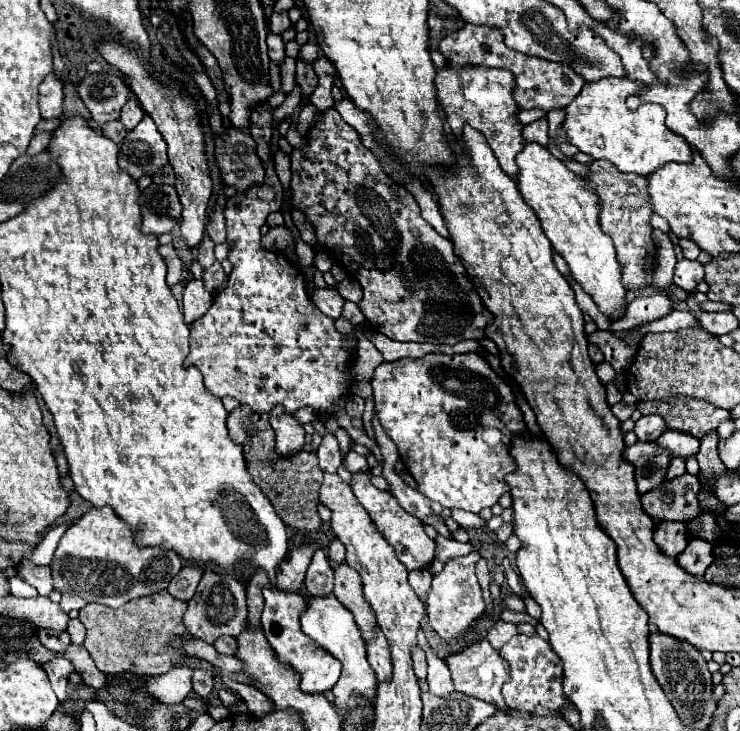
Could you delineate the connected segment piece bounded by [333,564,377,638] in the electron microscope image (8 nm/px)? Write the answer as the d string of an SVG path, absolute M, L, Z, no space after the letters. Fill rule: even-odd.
M337 564L333 568L335 572L335 590L333 594L341 600L341 604L353 612L355 622L363 634L363 638L373 638L373 626L375 624L375 614L371 610L371 606L367 604L367 600L363 598L363 590L361 590L361 578L359 574L349 568L347 564Z

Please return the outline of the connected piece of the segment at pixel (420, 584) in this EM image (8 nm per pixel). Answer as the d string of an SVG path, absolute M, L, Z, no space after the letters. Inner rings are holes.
M413 570L409 572L409 584L411 588L415 590L415 594L419 598L425 598L429 594L429 588L431 588L431 580L433 580L433 574L429 570Z

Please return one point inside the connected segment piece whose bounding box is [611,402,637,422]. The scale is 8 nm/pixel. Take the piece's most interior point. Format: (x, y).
(622, 411)

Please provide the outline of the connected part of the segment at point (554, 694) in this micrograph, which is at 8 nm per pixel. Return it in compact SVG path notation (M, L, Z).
M513 636L503 648L501 656L511 666L511 680L503 684L503 696L511 710L541 714L543 710L561 712L565 696L561 690L561 660L553 654L551 646L539 636Z

